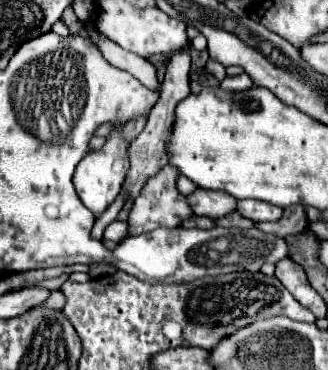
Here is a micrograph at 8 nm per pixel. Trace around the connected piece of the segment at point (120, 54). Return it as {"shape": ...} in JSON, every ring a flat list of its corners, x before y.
{"shape":[[90,22,84,24,84,30,88,32,88,38,92,38,92,40,98,44,102,56,104,56,112,66,130,72,130,74,136,76,146,88,152,88,152,90,158,88,156,66,154,66,152,62,148,62,146,58,136,56,136,54,132,54,132,52,128,52,128,50,122,50,118,44,114,44,114,42,108,40,106,36,102,36,102,34,94,28,94,24,90,24]]}

